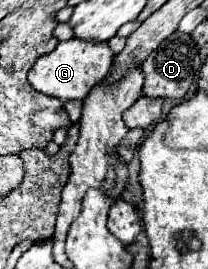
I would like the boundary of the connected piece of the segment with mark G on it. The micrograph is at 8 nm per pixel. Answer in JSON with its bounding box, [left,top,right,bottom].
[29,39,115,101]

